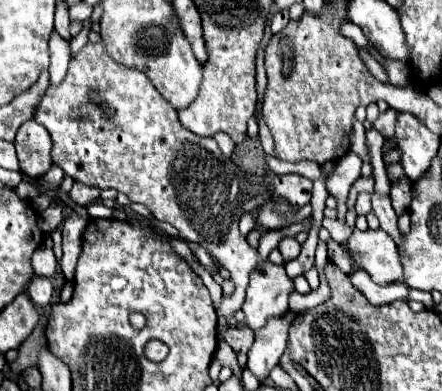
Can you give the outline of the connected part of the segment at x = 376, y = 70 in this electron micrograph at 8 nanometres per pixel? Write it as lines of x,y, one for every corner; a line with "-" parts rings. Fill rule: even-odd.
359,48
359,54
371,74
379,81
387,84
389,80
384,68
365,49

